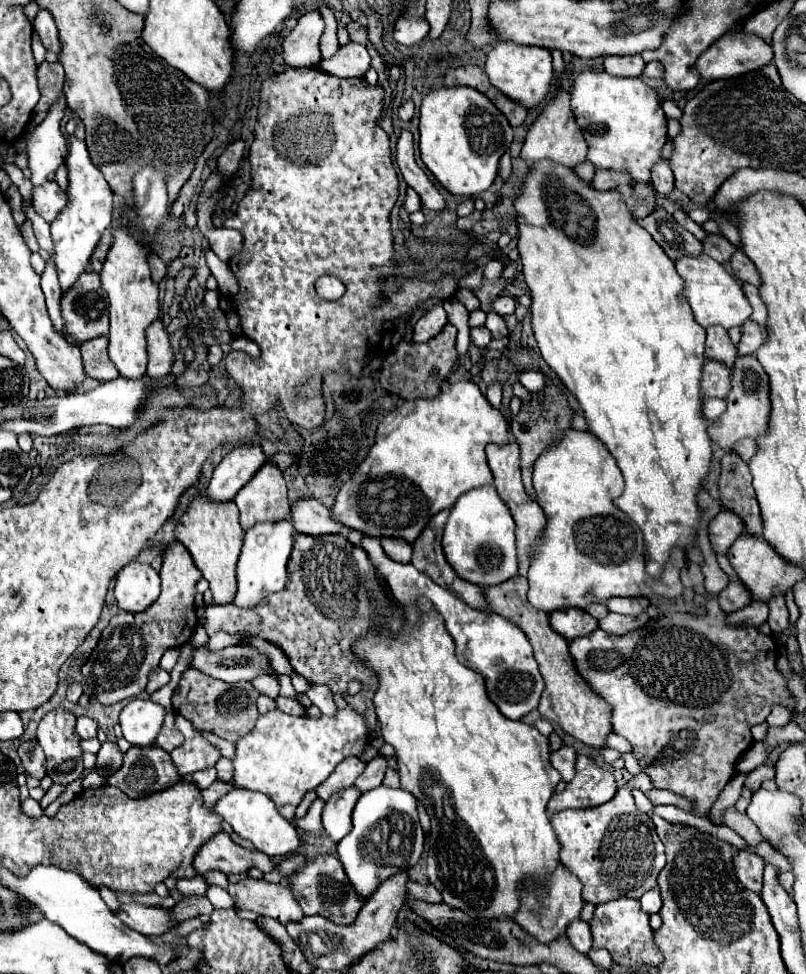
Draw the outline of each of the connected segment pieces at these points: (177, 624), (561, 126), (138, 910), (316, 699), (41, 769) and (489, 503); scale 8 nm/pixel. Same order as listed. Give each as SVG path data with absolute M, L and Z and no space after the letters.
M173 541L163 549L163 565L161 565L161 595L159 599L143 613L127 619L127 613L117 613L107 629L101 635L91 659L83 665L81 673L85 677L85 685L99 697L101 703L111 705L123 701L127 697L139 695L147 685L147 675L153 667L159 665L161 655L171 647L181 647L187 643L195 631L195 583L201 579L201 571L195 567L189 551Z
M557 87L555 97L549 103L543 105L541 115L529 127L529 133L527 133L523 149L521 149L521 157L527 163L539 161L539 159L553 159L553 161L557 161L561 165L577 167L587 157L589 147L587 147L587 143L583 139L583 133L579 131L579 127L575 123L575 115L573 115L573 111L569 107L569 101L571 101L569 91L565 91L563 87Z
M139 903L121 905L117 915L127 927L143 933L143 935L163 935L173 929L175 919L165 907L145 907Z
M313 685L309 691L307 691L307 697L321 709L323 715L327 717L335 717L337 715L337 707L333 703L333 693L323 687L323 685Z
M35 739L23 741L17 751L19 751L19 757L23 761L25 771L35 779L43 779L45 777L45 753L43 753L41 745Z
M493 485L463 493L453 505L443 529L443 553L455 573L475 585L499 585L517 575L515 523L507 505L499 499Z

